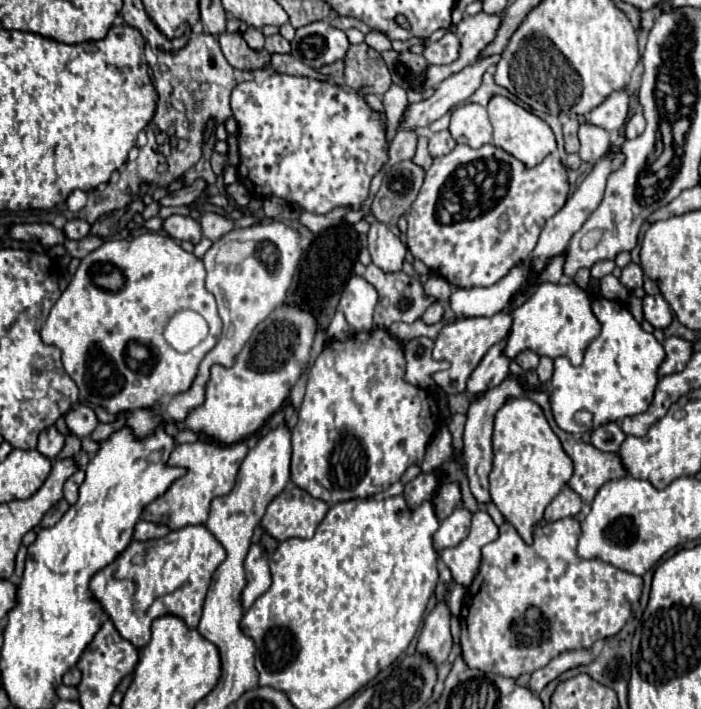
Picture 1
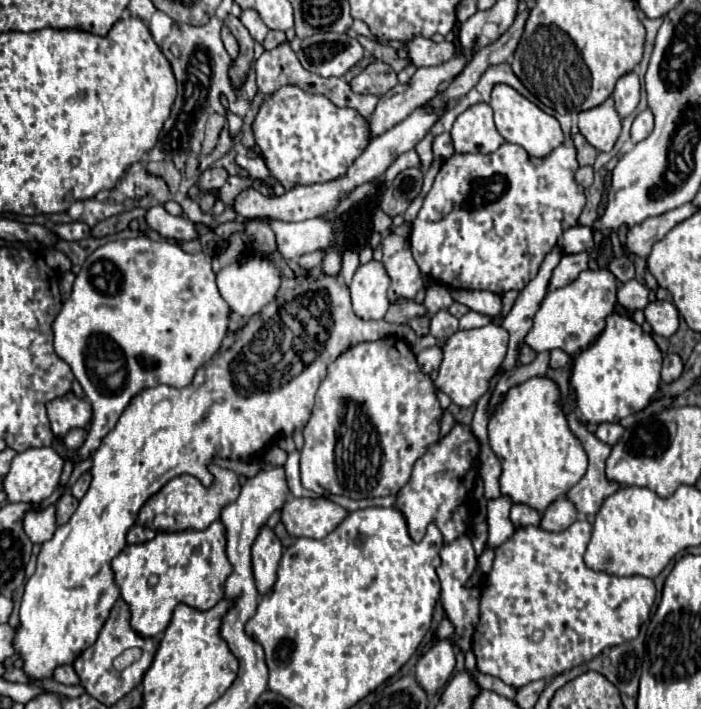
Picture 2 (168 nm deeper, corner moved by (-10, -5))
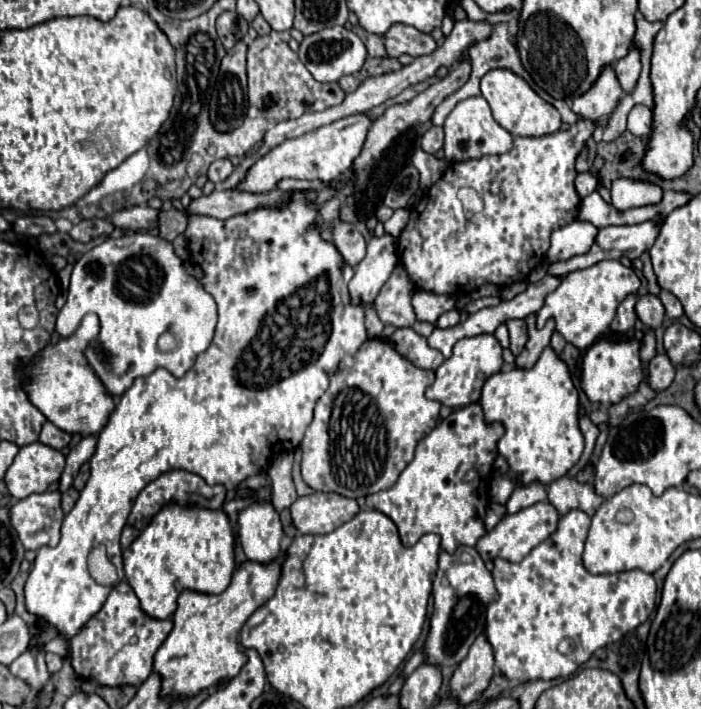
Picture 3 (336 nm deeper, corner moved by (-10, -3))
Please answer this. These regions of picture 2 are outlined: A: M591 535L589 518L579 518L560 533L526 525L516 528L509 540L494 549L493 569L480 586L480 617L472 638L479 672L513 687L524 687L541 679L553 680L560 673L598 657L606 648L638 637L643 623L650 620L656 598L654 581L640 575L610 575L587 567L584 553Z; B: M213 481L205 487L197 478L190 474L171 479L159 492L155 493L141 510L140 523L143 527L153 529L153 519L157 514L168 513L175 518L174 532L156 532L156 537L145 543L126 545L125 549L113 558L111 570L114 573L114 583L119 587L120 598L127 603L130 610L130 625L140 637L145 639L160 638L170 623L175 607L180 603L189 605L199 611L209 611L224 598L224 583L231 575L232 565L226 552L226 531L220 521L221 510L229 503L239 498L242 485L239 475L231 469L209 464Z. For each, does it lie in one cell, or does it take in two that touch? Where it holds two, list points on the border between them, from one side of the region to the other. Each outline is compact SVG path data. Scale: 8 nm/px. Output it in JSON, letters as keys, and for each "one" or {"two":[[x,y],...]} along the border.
{"A":"one","B":{"two":[[219,520],[211,522],[203,530],[187,529],[175,531]]}}

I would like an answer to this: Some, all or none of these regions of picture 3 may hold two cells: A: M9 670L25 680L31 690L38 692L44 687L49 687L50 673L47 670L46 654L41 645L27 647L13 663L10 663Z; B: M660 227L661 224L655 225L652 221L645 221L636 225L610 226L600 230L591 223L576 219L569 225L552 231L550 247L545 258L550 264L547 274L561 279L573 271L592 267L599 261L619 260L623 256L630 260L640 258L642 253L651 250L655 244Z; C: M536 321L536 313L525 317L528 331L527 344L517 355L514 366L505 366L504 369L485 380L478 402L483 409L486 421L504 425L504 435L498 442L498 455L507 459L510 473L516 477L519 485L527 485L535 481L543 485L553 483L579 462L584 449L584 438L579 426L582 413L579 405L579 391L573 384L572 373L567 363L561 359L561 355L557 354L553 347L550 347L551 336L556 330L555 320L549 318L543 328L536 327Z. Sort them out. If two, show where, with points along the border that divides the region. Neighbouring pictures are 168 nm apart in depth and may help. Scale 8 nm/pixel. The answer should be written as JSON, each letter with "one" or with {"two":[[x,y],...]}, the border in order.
{"A":"one","B":{"two":[[600,230],[587,252],[549,263]]},"C":{"two":[[549,346],[538,355],[530,366],[514,366]]}}

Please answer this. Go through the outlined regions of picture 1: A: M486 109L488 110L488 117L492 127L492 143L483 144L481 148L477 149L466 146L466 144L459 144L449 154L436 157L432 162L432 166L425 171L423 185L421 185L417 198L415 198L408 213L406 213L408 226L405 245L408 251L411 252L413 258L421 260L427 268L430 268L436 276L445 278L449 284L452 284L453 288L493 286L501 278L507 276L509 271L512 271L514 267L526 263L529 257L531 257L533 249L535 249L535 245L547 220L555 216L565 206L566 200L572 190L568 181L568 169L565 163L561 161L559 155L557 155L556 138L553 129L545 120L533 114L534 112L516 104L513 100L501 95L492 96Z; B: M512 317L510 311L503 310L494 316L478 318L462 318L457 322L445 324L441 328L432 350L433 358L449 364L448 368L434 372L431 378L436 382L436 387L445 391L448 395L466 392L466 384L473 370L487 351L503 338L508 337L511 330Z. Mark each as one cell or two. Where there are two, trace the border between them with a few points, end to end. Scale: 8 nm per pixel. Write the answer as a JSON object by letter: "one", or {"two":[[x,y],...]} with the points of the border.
{"A":{"two":[[491,143],[514,155],[528,166],[539,163],[550,152],[556,154]]},"B":"one"}

